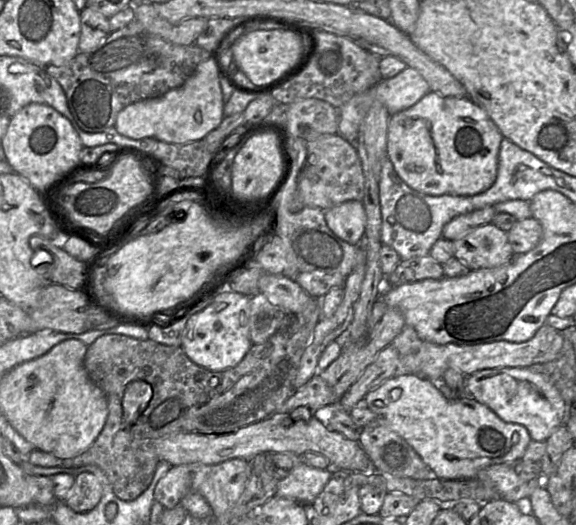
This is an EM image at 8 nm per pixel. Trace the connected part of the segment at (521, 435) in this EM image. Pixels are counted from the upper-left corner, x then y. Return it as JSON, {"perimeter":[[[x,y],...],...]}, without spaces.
{"perimeter":[[[398,372],[364,397],[363,405],[382,418],[399,434],[441,480],[474,479],[478,471],[491,465],[521,460],[531,442],[527,429],[501,420],[492,410],[472,397],[446,399],[433,381],[412,373]]]}

